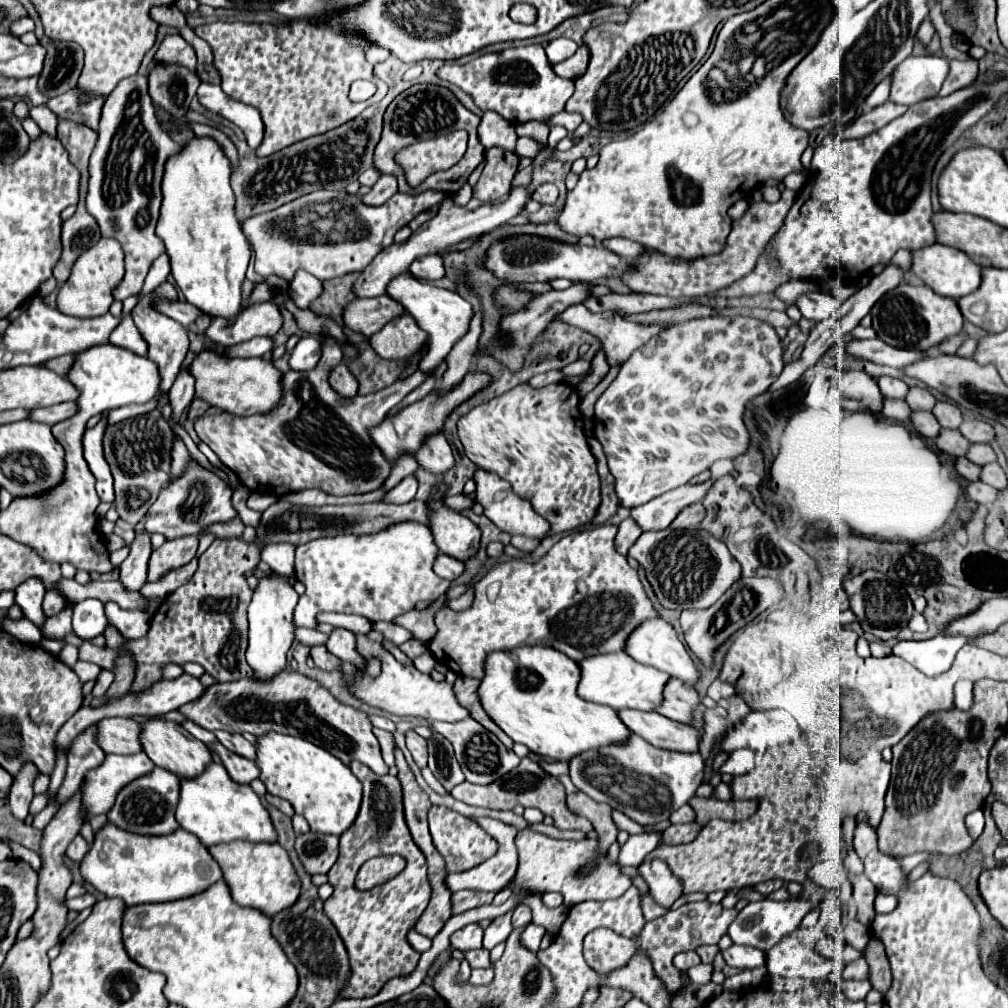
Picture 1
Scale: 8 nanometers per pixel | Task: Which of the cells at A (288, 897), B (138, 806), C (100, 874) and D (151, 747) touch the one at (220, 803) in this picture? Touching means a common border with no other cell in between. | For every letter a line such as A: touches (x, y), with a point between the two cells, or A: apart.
A: touches (243, 841)
B: touches (177, 804)
C: touches (195, 836)
D: touches (198, 774)

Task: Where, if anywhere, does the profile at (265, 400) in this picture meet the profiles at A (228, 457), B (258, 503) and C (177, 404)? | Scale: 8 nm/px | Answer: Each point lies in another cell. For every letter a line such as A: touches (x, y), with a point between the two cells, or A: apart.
A: touches (259, 413)
B: apart
C: touches (194, 380)

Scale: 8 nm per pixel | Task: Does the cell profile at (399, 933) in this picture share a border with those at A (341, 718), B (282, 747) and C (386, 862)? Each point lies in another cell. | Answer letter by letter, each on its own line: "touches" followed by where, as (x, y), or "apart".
A: touches (368, 766)
B: touches (361, 799)
C: touches (386, 880)

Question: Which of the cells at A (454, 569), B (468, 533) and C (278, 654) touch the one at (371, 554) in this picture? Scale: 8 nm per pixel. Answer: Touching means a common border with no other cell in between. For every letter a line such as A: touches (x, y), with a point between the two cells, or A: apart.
A: touches (434, 570)
B: touches (433, 538)
C: touches (293, 613)

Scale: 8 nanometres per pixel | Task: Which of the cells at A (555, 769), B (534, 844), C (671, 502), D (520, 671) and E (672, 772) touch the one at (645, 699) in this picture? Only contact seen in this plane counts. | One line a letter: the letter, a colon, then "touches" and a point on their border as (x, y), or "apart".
A: apart
B: apart
C: apart
D: touches (590, 700)
E: apart

